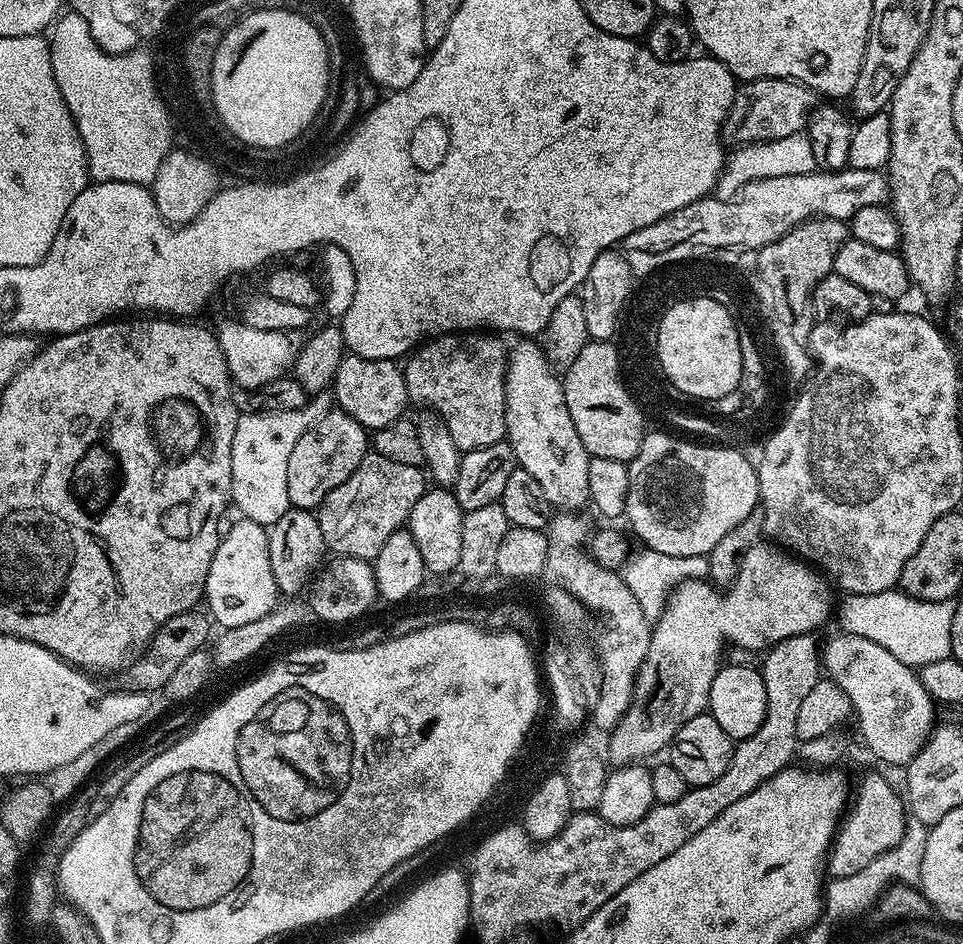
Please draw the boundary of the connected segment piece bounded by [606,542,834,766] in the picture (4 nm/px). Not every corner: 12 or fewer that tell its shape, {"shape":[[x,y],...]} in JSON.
{"shape":[[772,542],[727,589],[667,593],[609,765],[705,715],[724,640],[767,650],[833,615],[831,583]]}

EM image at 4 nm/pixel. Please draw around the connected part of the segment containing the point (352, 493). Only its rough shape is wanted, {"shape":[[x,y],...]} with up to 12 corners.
{"shape":[[375,454],[330,490],[327,551],[375,561],[426,476]]}

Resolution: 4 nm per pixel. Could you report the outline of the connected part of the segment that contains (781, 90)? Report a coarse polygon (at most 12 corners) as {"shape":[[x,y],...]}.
{"shape":[[796,80],[739,85],[723,135],[740,146],[807,129],[817,93]]}

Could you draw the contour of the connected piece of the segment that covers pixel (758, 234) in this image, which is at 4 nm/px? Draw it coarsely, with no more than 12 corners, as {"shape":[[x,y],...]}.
{"shape":[[847,167],[750,182],[622,242],[634,270],[697,248],[759,250],[816,216],[887,205],[888,178]]}

